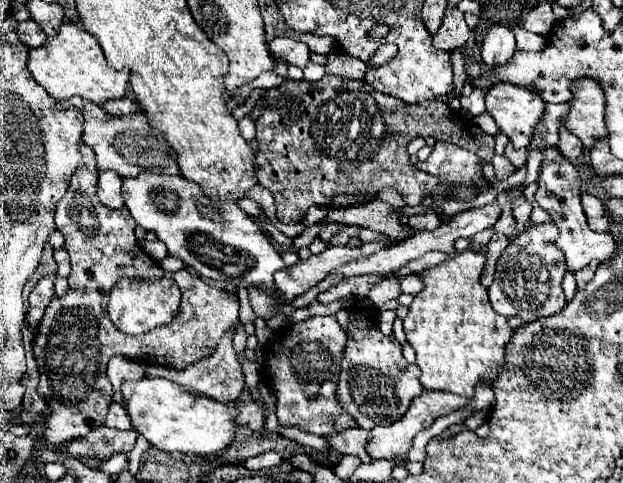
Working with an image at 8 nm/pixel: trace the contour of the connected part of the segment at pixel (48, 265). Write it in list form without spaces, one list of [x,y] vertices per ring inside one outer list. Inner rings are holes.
[[[46,243],[46,247],[44,247],[44,255],[42,255],[42,259],[40,259],[42,263],[38,265],[38,269],[34,271],[34,275],[26,281],[26,289],[32,289],[42,277],[46,277],[48,273],[50,275],[54,275],[56,273],[56,263],[54,263],[54,259],[52,259],[52,247]]]

